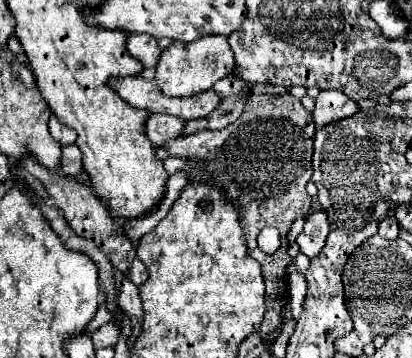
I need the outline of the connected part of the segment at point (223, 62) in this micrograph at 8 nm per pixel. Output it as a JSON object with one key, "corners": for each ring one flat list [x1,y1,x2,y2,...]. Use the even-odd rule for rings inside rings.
{"corners":[[202,36,192,44,176,44,162,52,160,62,156,66,156,80,166,96,186,98,200,92,206,92,214,86,214,82,222,80,234,70,234,52,228,44,226,36]]}

